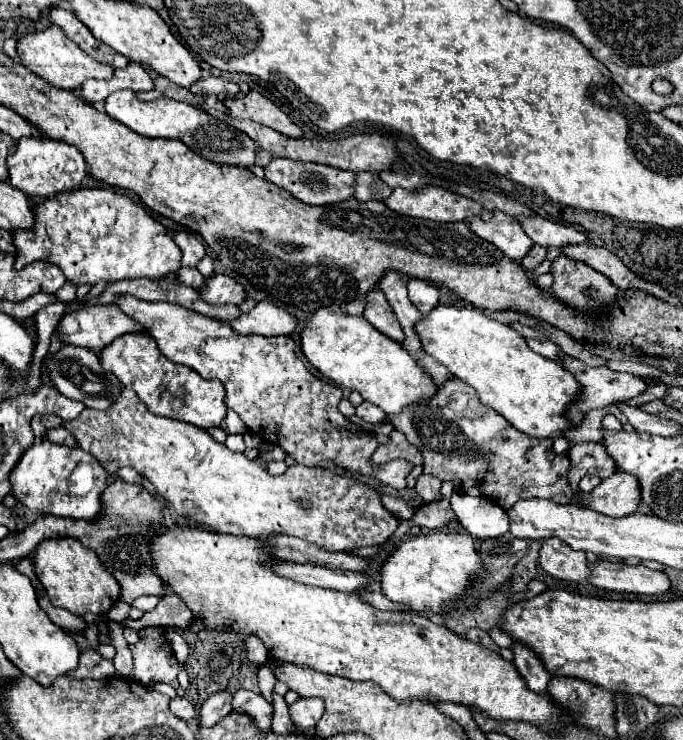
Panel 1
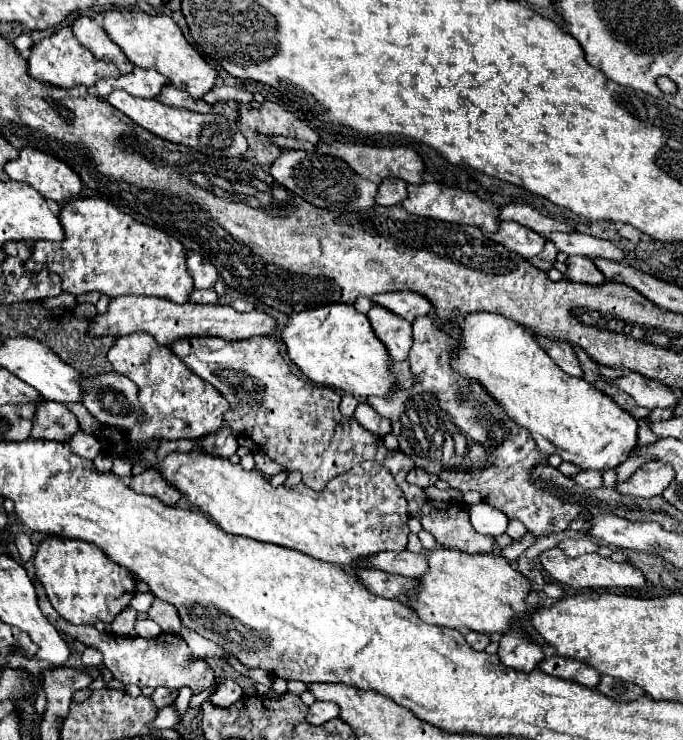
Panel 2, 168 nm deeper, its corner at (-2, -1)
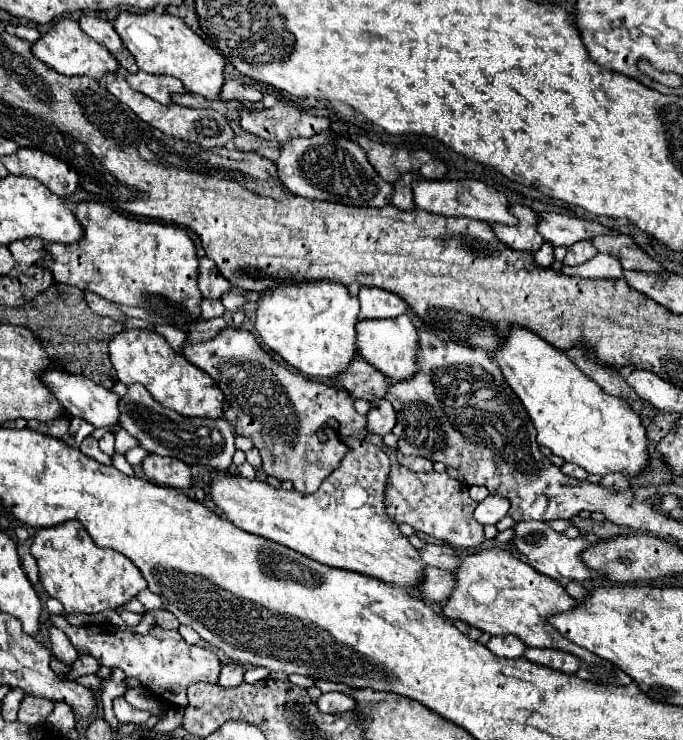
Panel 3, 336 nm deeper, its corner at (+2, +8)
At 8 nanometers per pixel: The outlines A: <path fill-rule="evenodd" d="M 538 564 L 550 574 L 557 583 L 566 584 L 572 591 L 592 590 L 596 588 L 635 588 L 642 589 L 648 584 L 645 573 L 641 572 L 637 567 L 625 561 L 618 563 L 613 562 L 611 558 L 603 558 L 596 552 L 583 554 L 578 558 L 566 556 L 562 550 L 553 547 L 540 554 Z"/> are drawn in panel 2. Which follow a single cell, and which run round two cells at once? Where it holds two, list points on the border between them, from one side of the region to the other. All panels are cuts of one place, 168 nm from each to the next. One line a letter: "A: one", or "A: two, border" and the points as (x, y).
A: one

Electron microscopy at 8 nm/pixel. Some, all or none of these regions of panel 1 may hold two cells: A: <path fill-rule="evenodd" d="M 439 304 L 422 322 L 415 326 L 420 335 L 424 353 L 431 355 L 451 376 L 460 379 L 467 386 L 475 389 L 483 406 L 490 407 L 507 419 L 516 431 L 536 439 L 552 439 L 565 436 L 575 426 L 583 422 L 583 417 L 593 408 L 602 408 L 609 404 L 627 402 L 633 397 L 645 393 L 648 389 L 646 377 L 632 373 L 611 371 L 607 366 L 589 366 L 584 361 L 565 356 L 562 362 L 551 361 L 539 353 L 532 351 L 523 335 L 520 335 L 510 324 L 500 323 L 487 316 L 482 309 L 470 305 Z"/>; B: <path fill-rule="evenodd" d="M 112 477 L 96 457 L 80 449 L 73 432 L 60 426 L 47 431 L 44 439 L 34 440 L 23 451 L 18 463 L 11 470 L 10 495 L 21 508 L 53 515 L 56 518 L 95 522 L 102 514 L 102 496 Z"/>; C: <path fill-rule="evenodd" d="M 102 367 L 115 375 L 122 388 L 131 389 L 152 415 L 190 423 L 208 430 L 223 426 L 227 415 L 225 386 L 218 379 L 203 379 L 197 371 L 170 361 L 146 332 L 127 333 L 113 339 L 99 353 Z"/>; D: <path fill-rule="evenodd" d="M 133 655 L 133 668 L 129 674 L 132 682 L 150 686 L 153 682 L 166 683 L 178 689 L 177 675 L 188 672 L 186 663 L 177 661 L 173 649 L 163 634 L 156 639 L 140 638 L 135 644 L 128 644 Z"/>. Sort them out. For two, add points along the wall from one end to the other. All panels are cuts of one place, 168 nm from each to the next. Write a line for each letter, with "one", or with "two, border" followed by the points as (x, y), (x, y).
A: two, border (560, 364), (574, 376), (582, 387), (578, 398), (567, 408), (567, 417), (575, 425)
B: two, border (44, 439), (69, 447), (77, 446)
C: one
D: one

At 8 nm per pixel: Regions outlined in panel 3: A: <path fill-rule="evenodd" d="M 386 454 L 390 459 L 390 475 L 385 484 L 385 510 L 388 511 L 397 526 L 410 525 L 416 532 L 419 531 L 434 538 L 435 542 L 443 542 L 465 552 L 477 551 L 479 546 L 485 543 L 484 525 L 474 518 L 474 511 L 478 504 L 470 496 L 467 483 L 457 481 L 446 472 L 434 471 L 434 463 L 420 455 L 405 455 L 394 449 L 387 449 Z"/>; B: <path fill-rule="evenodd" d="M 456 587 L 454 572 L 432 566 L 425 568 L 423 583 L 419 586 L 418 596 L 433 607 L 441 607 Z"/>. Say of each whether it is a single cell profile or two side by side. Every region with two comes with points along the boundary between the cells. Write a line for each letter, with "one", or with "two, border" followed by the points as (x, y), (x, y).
A: two, border (396, 450), (396, 460), (411, 471), (426, 472), (432, 470)
B: one

